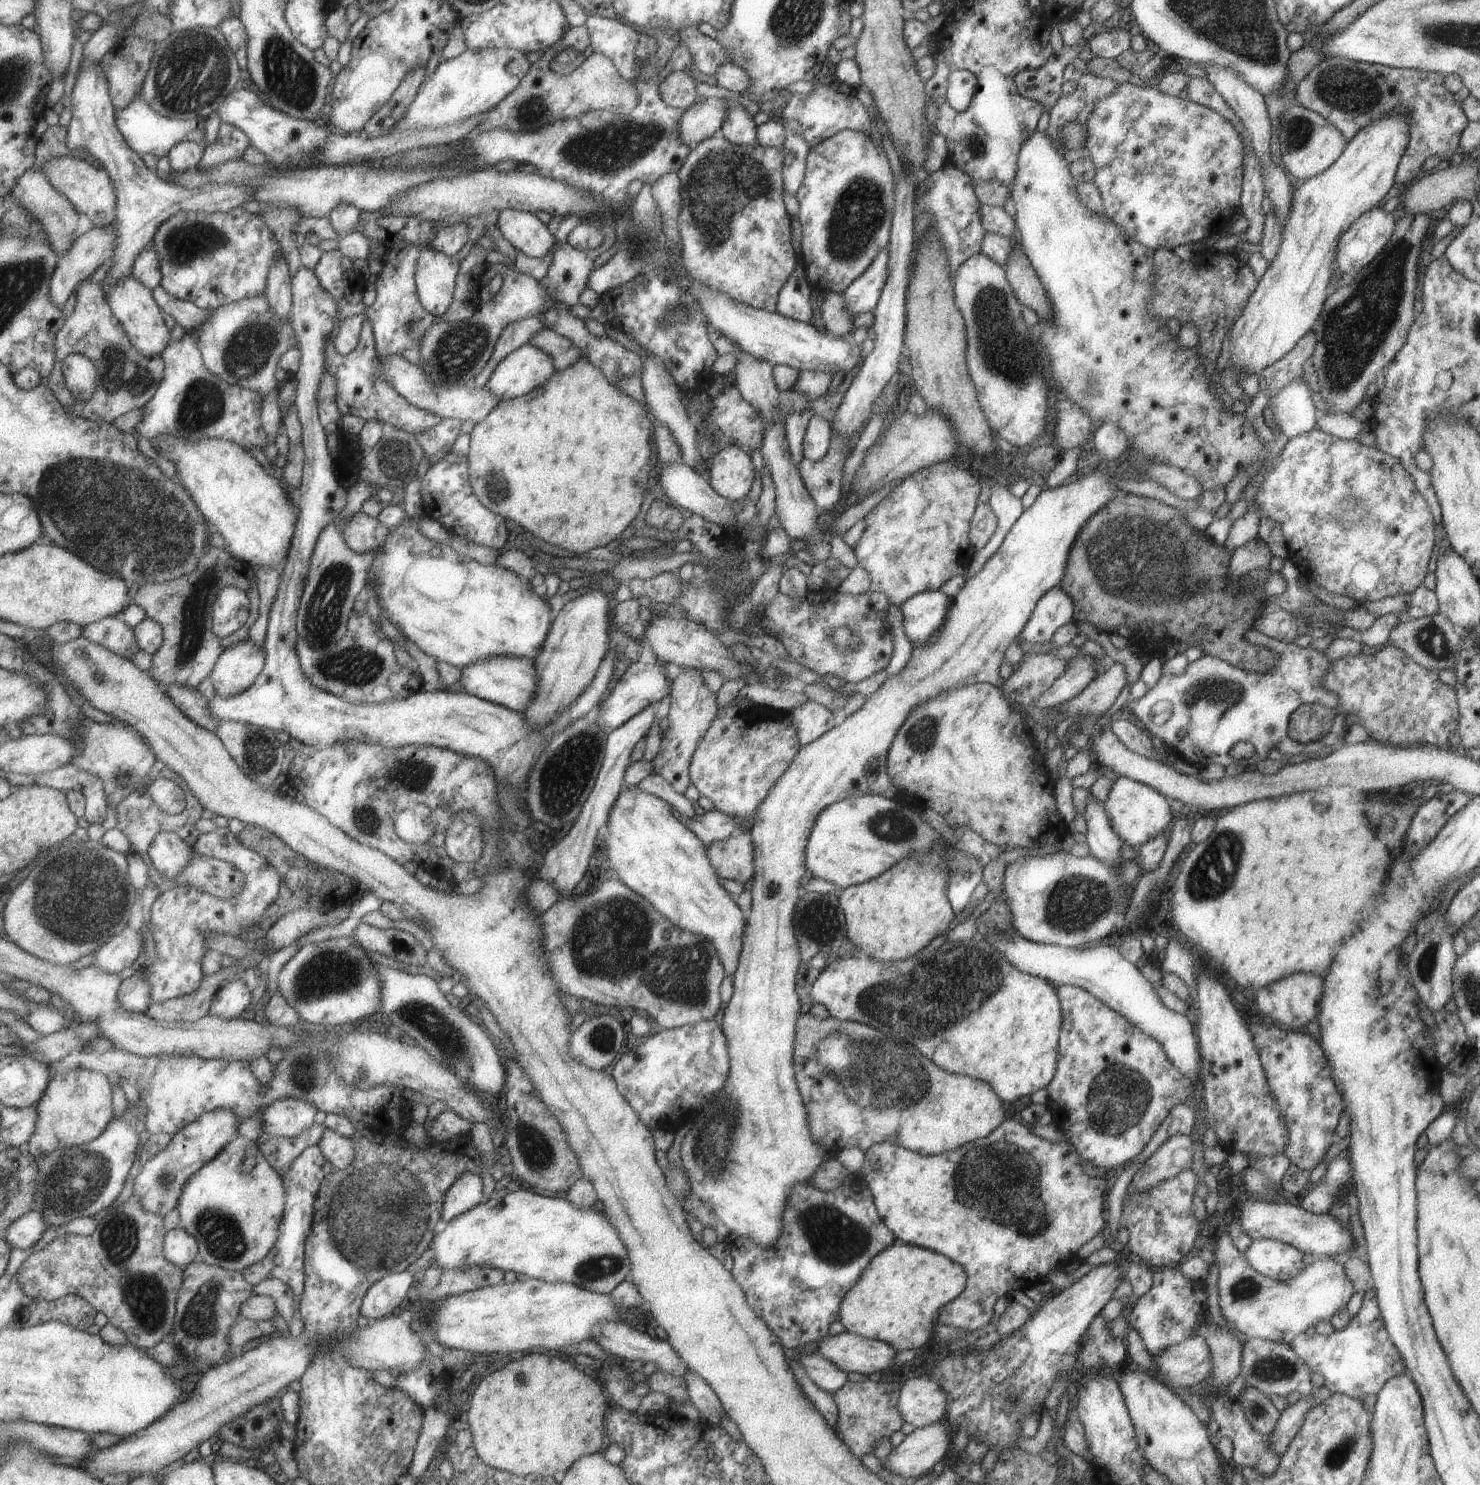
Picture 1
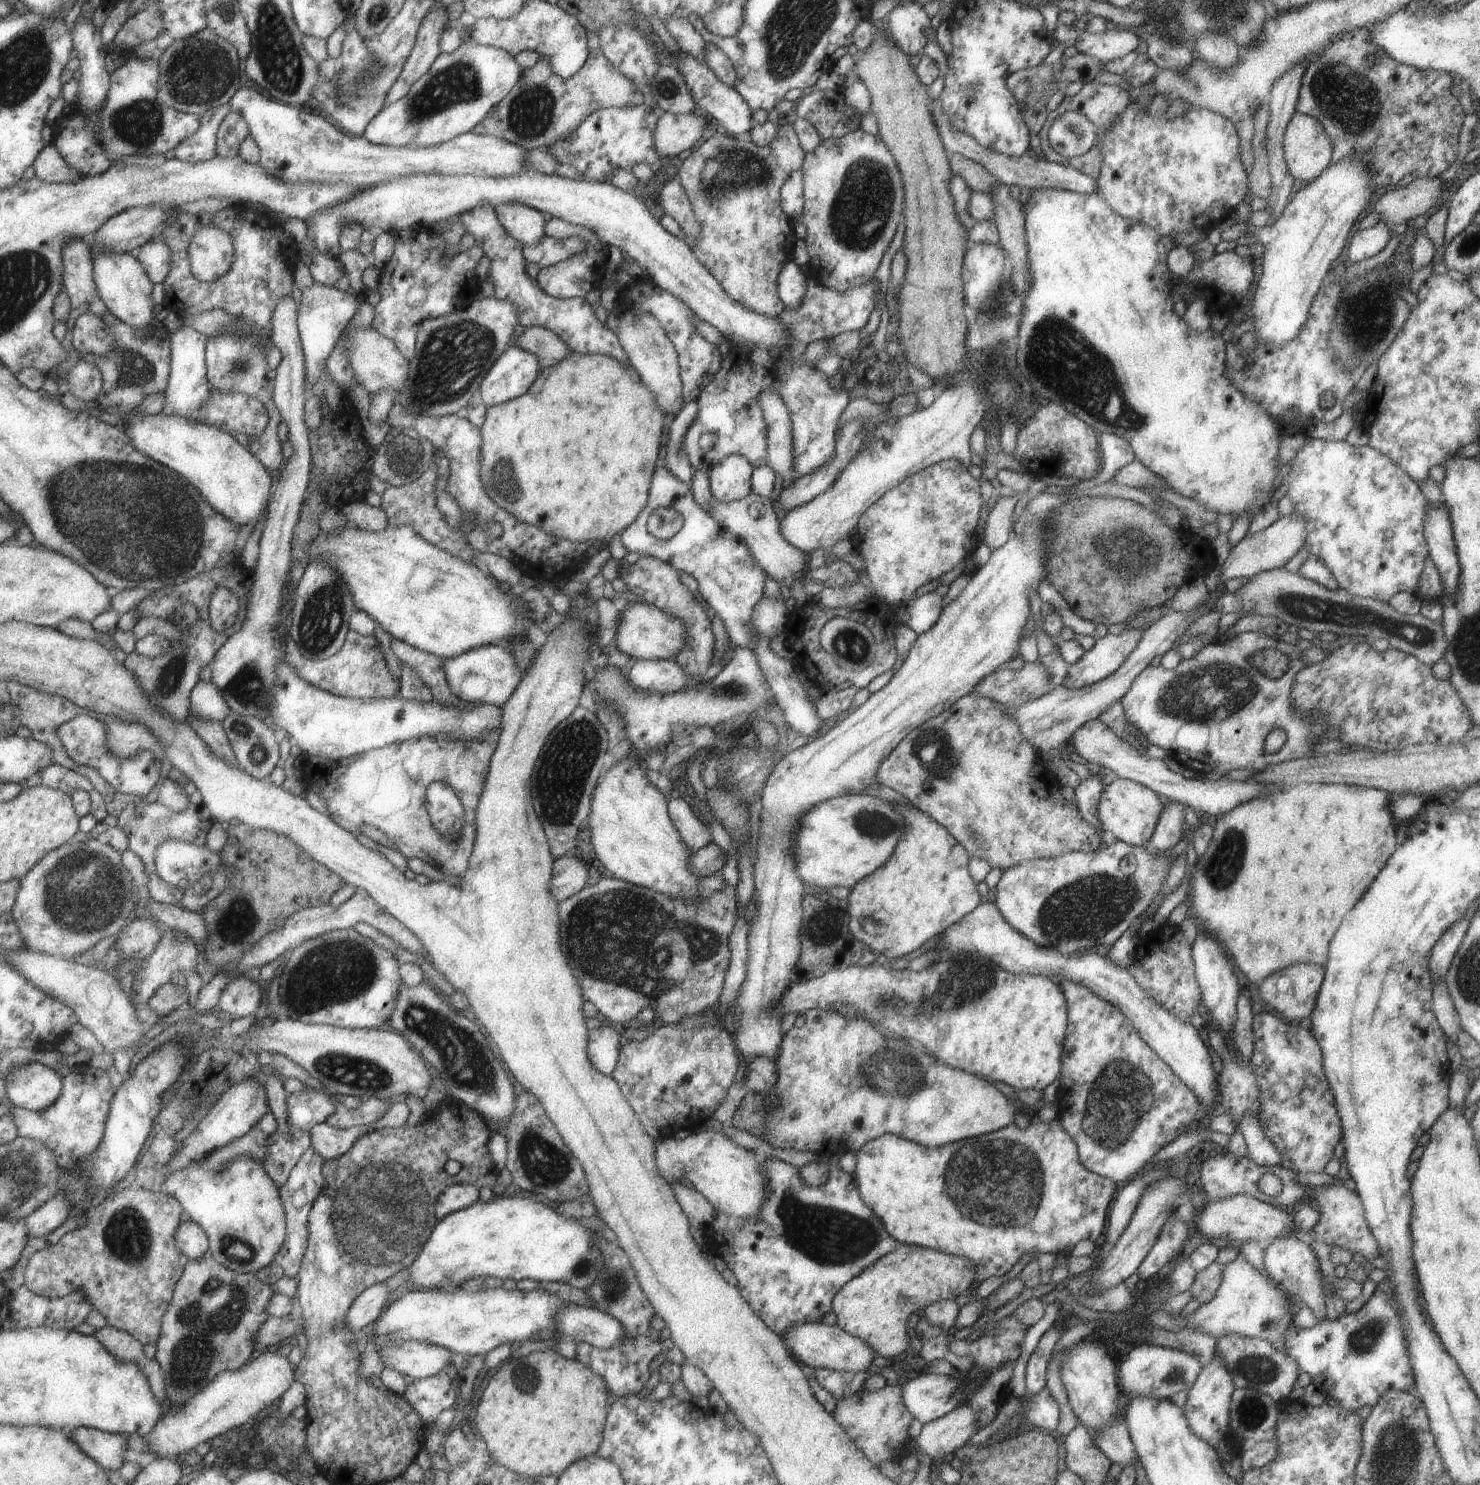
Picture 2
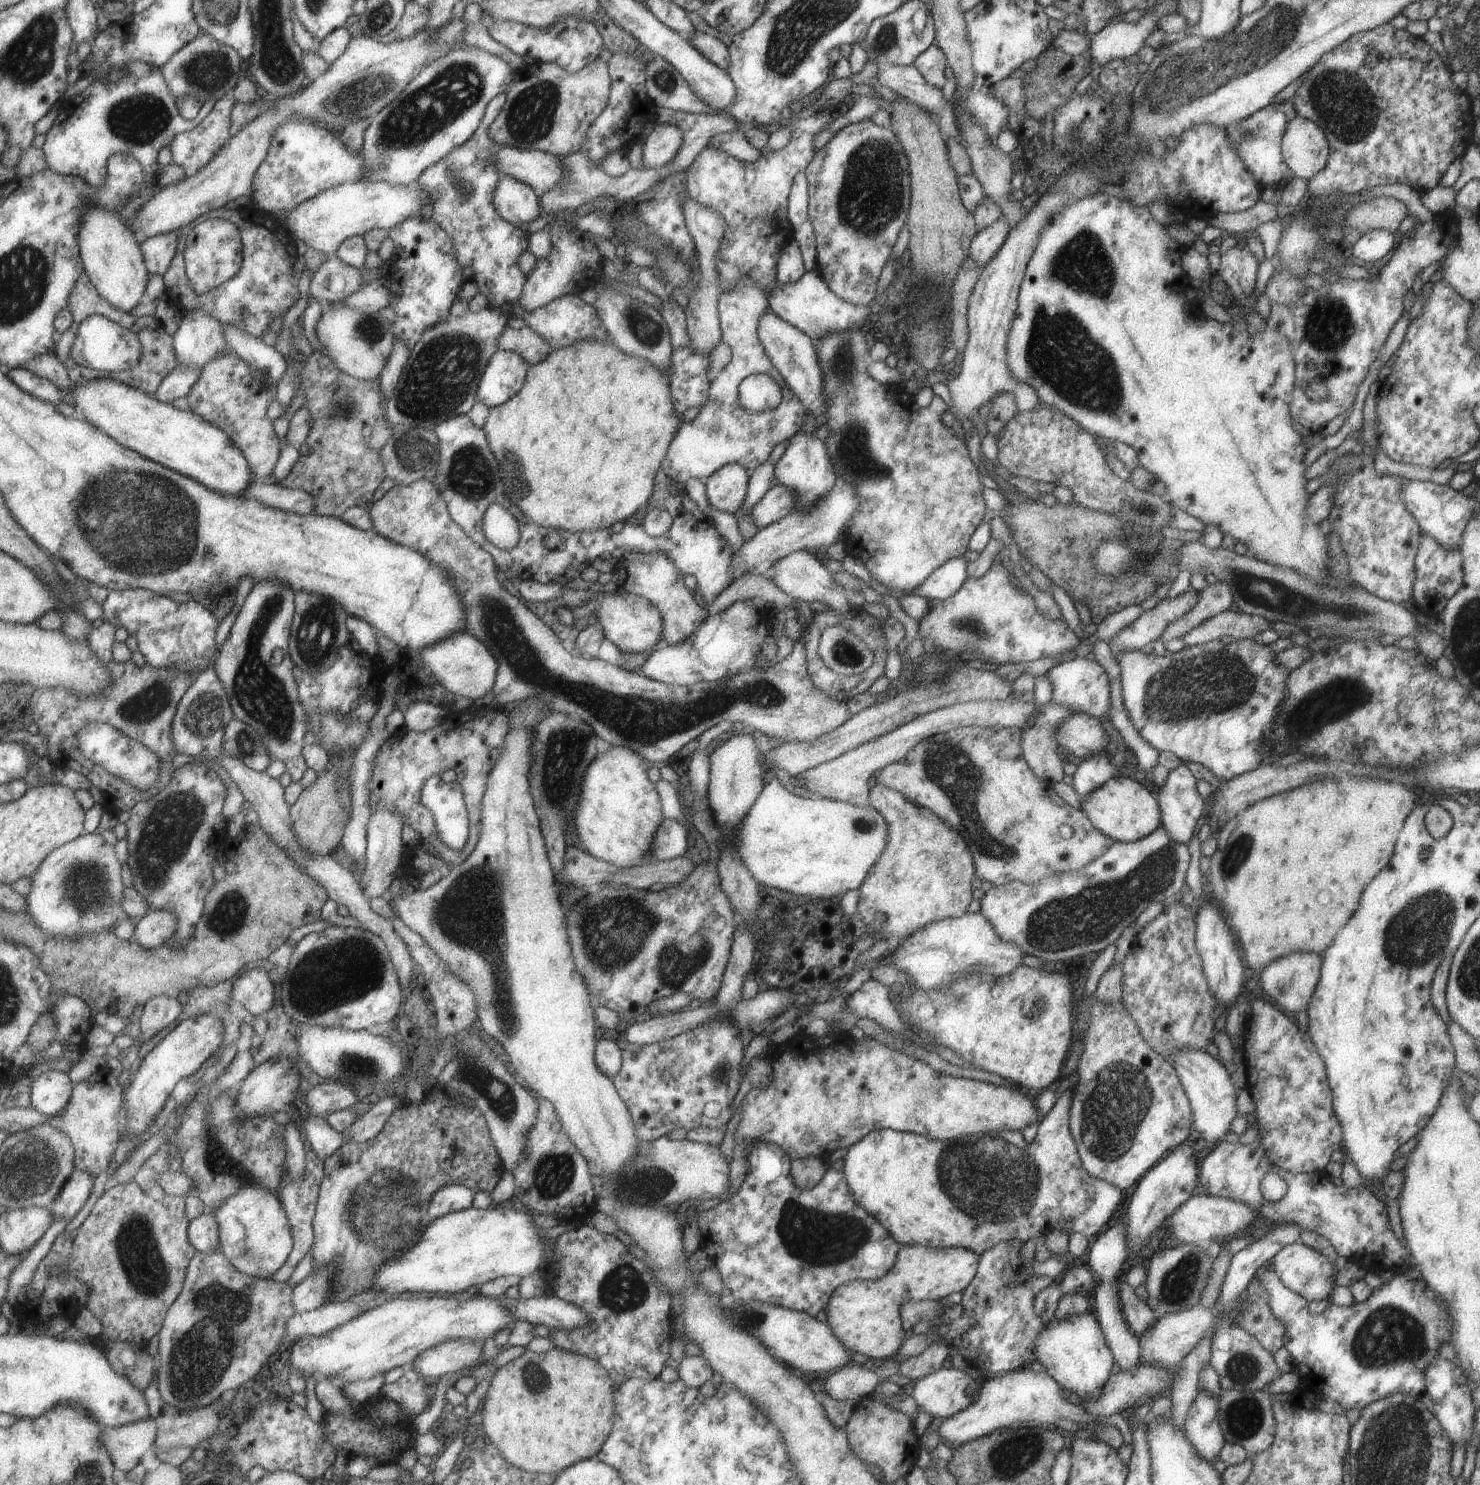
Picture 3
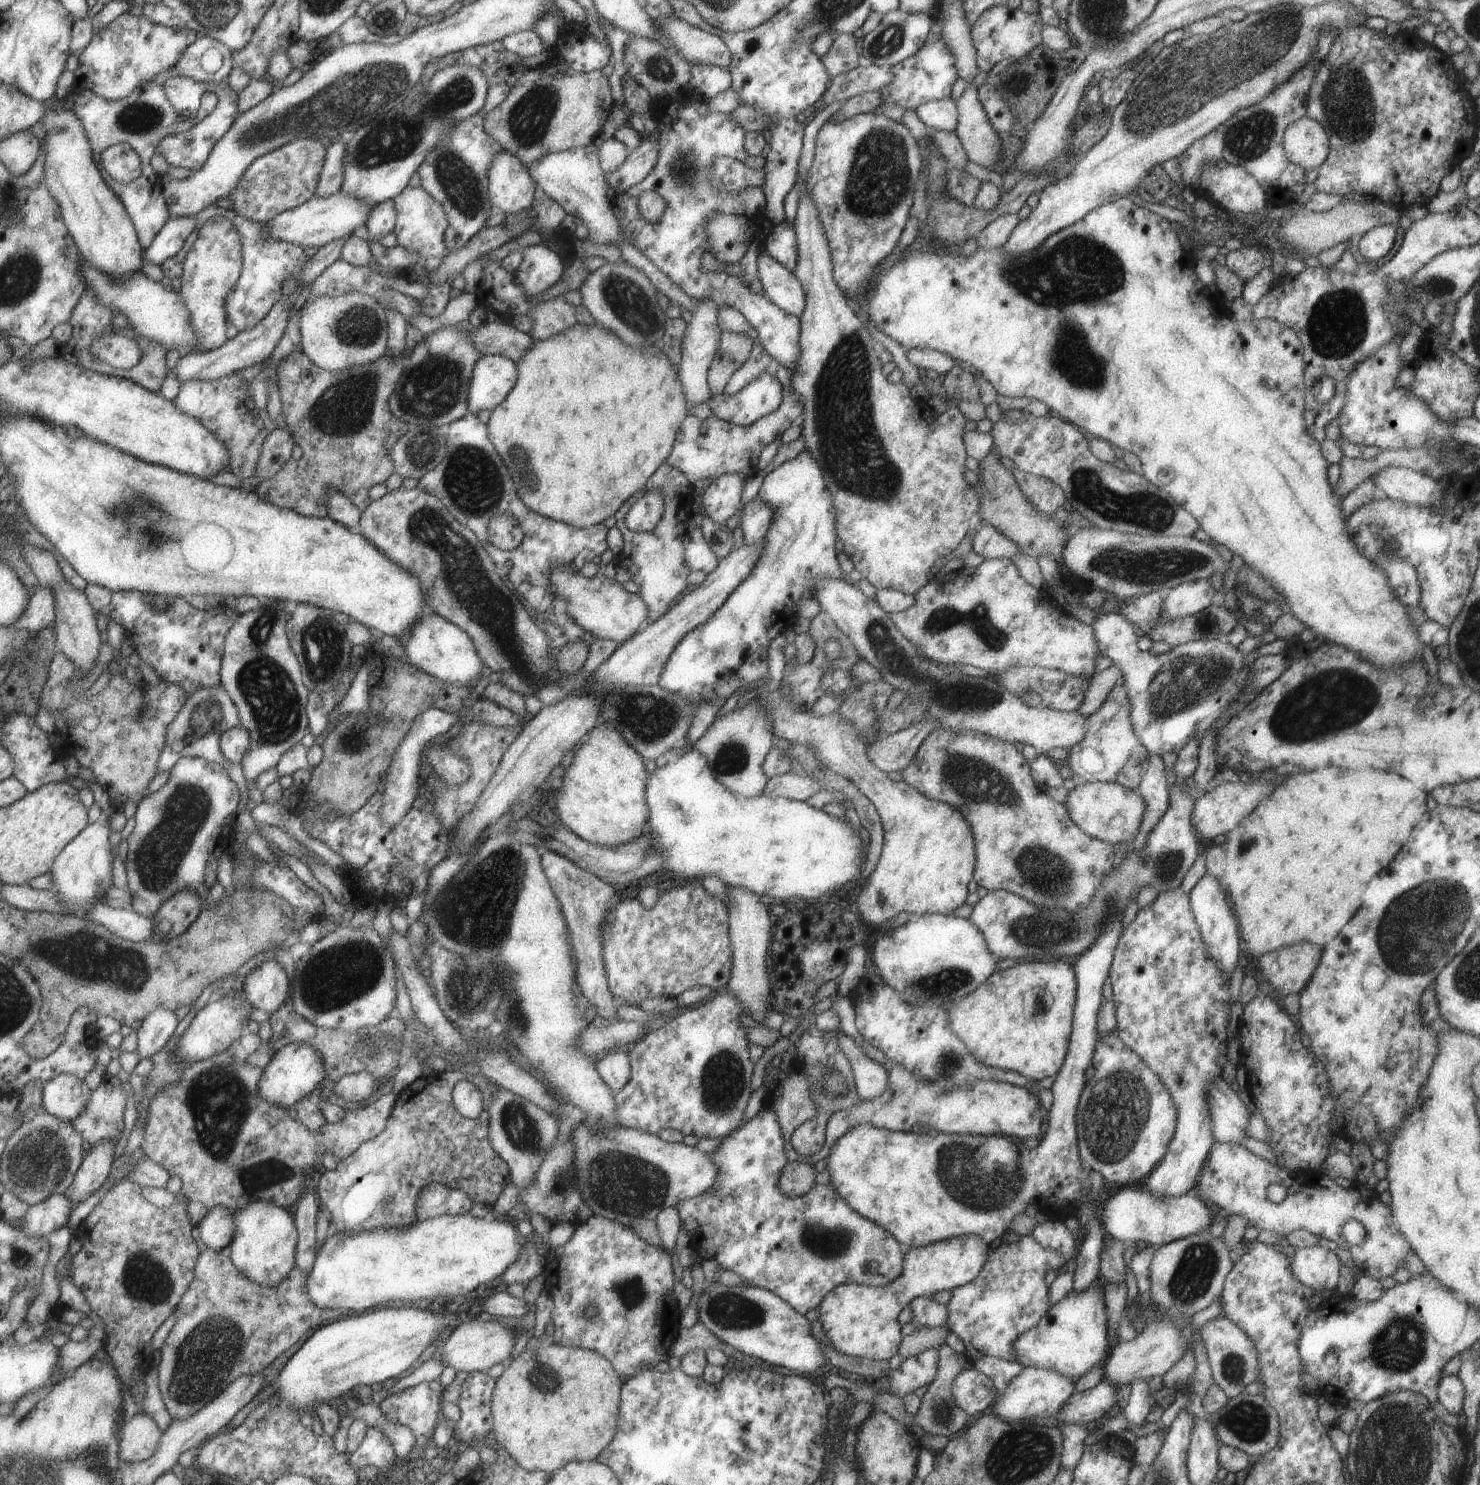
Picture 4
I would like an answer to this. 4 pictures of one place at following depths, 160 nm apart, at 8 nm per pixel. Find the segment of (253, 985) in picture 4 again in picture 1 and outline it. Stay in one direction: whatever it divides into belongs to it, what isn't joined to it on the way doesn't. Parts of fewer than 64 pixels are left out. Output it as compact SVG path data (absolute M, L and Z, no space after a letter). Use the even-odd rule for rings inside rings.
M242 978L227 979L214 992L208 1014L222 1019L235 1019L247 1009L251 1000L249 988Z

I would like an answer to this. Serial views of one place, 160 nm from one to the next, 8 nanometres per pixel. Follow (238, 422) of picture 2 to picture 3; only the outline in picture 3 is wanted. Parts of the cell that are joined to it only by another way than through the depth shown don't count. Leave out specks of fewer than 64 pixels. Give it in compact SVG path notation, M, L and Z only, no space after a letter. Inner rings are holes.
M199 309L183 311L182 318L178 320L177 330L172 334L172 347L177 363L202 367L227 347L222 323Z

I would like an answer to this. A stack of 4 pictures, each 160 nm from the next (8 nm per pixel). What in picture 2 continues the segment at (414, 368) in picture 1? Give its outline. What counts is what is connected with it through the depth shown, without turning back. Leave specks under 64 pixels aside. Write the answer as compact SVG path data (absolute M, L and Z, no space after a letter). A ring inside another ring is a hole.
M349 322L344 328L342 336L346 339L348 361L357 384L363 386L371 394L376 390L389 387L399 392L406 382L408 360L401 356L392 340L381 336L372 326L364 327L353 322Z

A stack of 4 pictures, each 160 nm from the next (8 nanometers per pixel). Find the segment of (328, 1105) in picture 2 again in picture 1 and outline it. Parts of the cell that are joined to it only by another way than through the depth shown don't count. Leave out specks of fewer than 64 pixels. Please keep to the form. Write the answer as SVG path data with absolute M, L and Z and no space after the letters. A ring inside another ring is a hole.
M275 1099L260 1113L262 1132L278 1137L292 1137L319 1120L318 1108L299 1099Z

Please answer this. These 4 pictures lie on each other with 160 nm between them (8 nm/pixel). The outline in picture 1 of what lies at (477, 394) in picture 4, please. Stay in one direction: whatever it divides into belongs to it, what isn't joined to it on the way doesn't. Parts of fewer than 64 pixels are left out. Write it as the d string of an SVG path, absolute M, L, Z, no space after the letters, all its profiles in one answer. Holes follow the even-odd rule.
M525 343L495 365L484 387L498 401L517 398L541 386L553 371L550 356Z

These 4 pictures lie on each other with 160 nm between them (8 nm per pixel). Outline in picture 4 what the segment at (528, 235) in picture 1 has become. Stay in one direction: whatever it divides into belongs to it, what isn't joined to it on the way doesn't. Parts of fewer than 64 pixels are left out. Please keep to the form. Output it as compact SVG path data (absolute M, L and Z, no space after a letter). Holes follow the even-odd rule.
M500 151L487 169L488 199L491 206L503 214L513 214L529 208L536 184L516 156Z

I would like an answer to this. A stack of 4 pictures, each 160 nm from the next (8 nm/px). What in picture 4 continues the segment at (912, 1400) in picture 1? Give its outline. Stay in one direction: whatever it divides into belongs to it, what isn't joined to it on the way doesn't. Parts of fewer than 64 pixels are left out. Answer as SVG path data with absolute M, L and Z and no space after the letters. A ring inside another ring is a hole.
M974 1367L964 1368L952 1380L952 1393L957 1406L972 1414L983 1414L997 1400L997 1392L991 1379Z

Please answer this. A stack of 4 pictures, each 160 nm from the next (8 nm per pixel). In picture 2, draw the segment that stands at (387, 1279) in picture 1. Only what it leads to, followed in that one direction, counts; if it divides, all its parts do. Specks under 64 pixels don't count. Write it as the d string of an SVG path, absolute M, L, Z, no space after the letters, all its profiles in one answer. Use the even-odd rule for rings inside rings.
M383 1280L367 1288L349 1305L348 1312L343 1315L342 1321L347 1331L358 1332L366 1324L373 1322L379 1313L388 1305L389 1281Z

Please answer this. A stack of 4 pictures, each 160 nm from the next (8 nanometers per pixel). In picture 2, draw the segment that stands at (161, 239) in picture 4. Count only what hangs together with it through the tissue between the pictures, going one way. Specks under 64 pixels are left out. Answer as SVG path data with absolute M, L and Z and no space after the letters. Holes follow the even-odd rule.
M158 237L142 244L136 256L153 283L161 283L170 267L169 247Z

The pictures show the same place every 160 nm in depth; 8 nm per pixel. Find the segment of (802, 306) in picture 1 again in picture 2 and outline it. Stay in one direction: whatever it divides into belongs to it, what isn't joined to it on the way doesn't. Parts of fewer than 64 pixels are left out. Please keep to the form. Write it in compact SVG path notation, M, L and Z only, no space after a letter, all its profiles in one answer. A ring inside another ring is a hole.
M787 259L777 277L777 294L784 307L793 310L802 302L806 289L806 275L802 268Z

